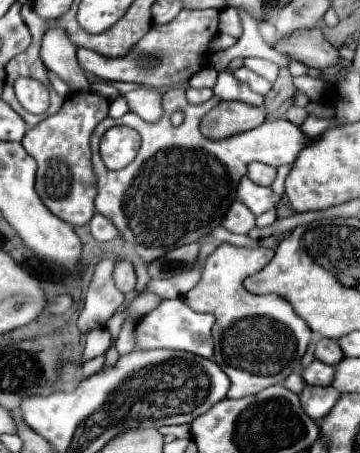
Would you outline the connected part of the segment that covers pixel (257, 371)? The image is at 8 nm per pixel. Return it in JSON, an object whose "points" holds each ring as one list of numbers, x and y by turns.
{"points":[[221,243,207,257,201,281,183,297,193,311,213,313,217,317,213,327,213,357,231,379,231,389,227,393,229,399,241,399,281,383,289,373,299,369,299,361,311,343,311,329,293,311,289,301,275,295,253,295,243,287,243,279,261,271,273,255,275,249,269,247,235,247]]}

